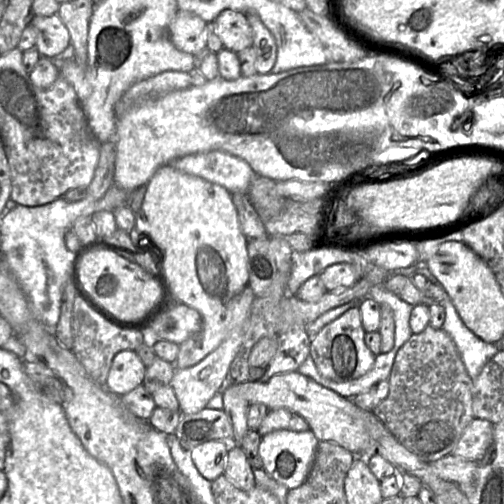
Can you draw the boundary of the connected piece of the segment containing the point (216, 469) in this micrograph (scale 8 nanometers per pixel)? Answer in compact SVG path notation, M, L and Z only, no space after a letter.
M210 440L197 445L191 450L192 460L200 474L209 481L214 481L224 474L229 445L222 440Z

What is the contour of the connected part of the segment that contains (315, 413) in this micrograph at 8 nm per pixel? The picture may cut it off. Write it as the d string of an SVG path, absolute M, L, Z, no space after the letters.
M298 371L275 375L266 382L230 384L235 386L237 393L249 404L261 403L269 410L284 408L302 416L319 441L335 442L357 457L365 459L377 453L376 442L371 437L361 415L363 410L354 404L353 399L338 395L337 392L322 386Z

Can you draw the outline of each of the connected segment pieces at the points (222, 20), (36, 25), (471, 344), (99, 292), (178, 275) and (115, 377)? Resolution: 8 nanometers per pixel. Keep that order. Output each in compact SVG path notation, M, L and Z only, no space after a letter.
M226 9L218 14L213 23L224 49L237 54L251 47L252 31L245 14Z
M57 14L51 16L32 15L30 25L36 31L35 47L41 57L57 57L70 44L68 29Z
M444 293L442 306L445 310L442 329L456 345L473 384L484 365L499 351L500 347L496 343L485 342L466 327L447 293Z
M89 246L81 253L79 277L92 298L121 320L139 319L160 298L159 284L143 268L101 246Z
M171 164L162 165L146 184L141 207L135 212L134 226L148 235L153 251L163 264L168 297L196 309L202 317L200 330L179 344L174 363L176 369L194 366L243 326L256 297L249 286L248 240L241 231L231 193L219 184L177 170Z
M122 350L112 360L105 388L123 396L143 384L146 368L135 350Z

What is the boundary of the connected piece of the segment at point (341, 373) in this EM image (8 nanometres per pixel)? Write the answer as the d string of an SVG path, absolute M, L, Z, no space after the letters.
M354 306L325 325L311 340L310 355L320 375L342 383L365 375L374 365L375 355L364 341L365 330L358 306Z

